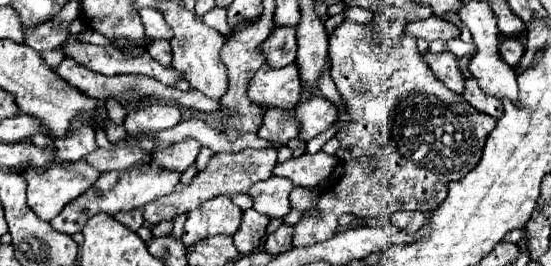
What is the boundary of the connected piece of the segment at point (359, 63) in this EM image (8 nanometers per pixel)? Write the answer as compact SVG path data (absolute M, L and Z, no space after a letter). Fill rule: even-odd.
M345 19L329 35L329 61L331 77L351 117L349 123L337 133L337 139L341 141L337 157L343 161L343 173L335 185L327 187L319 195L315 211L305 213L295 225L293 247L305 247L333 237L339 225L337 219L343 213L351 213L355 217L389 217L391 213L401 209L427 211L431 209L431 205L439 205L439 201L443 201L443 197L447 195L447 181L465 177L479 163L483 141L487 133L495 127L493 117L471 109L471 105L467 105L463 97L443 87L435 79L431 69L427 69L427 63L421 59L421 53L417 51L415 37L403 35L399 37L397 45L379 47L373 41L371 25ZM359 157L377 159L375 171L367 173L359 165Z

